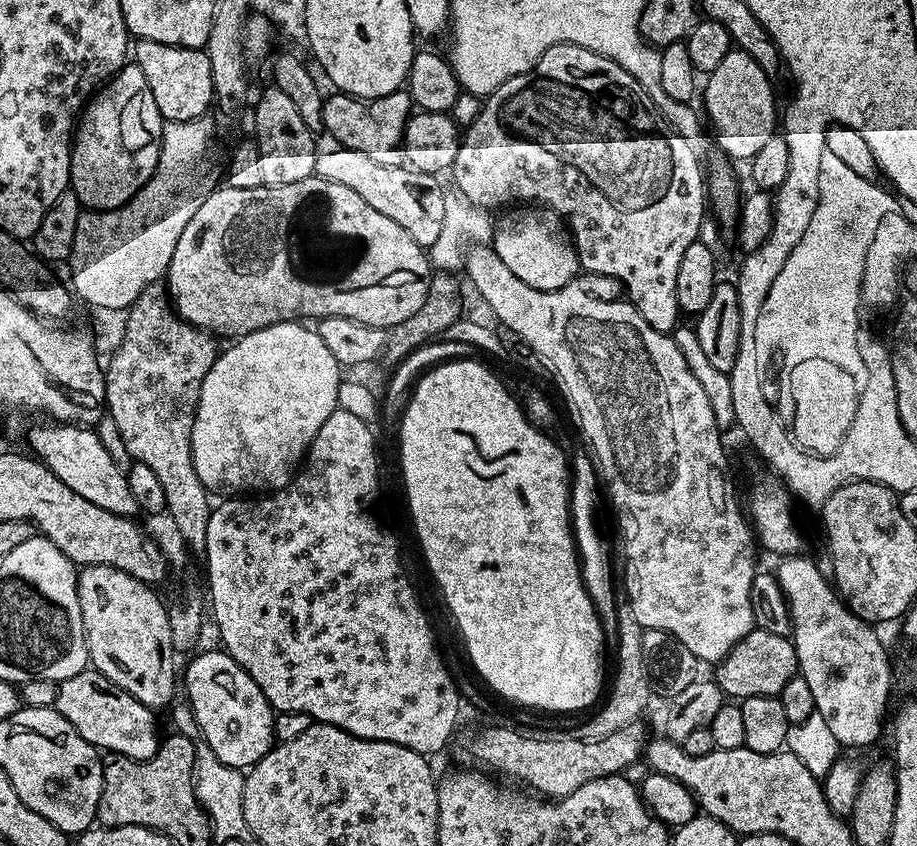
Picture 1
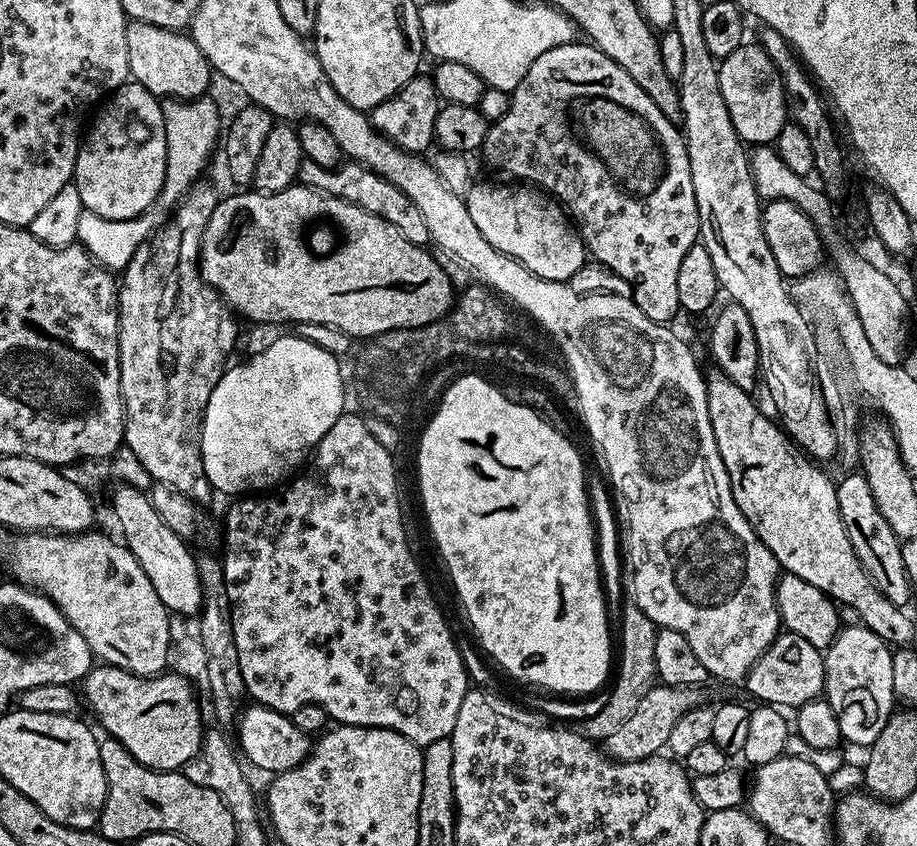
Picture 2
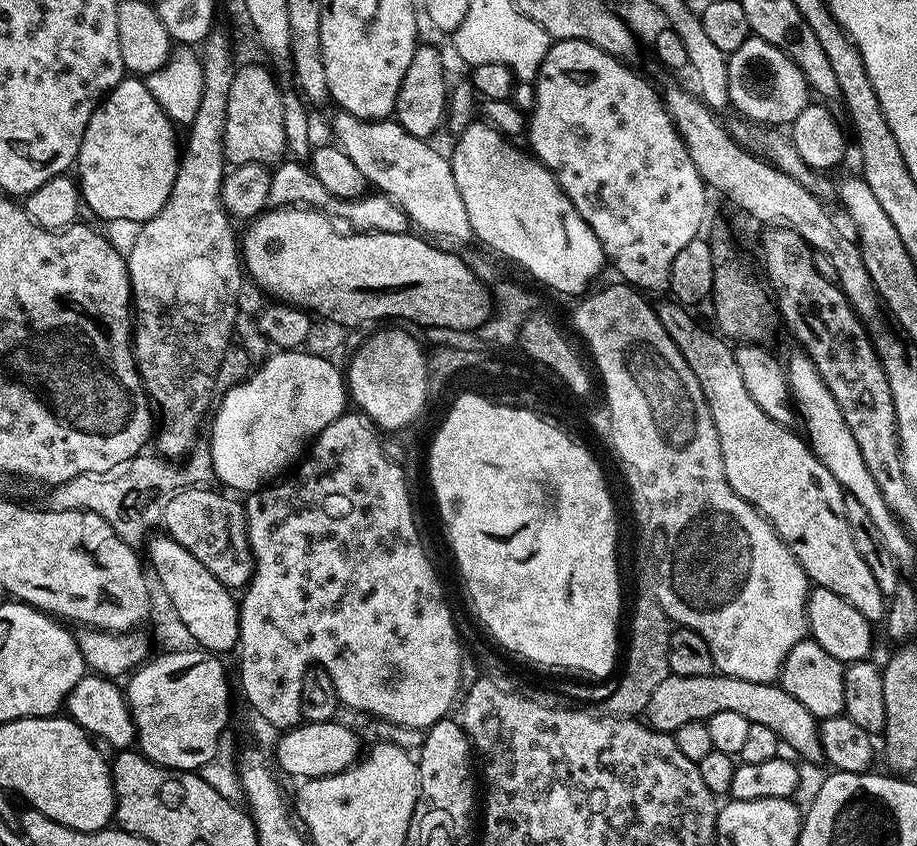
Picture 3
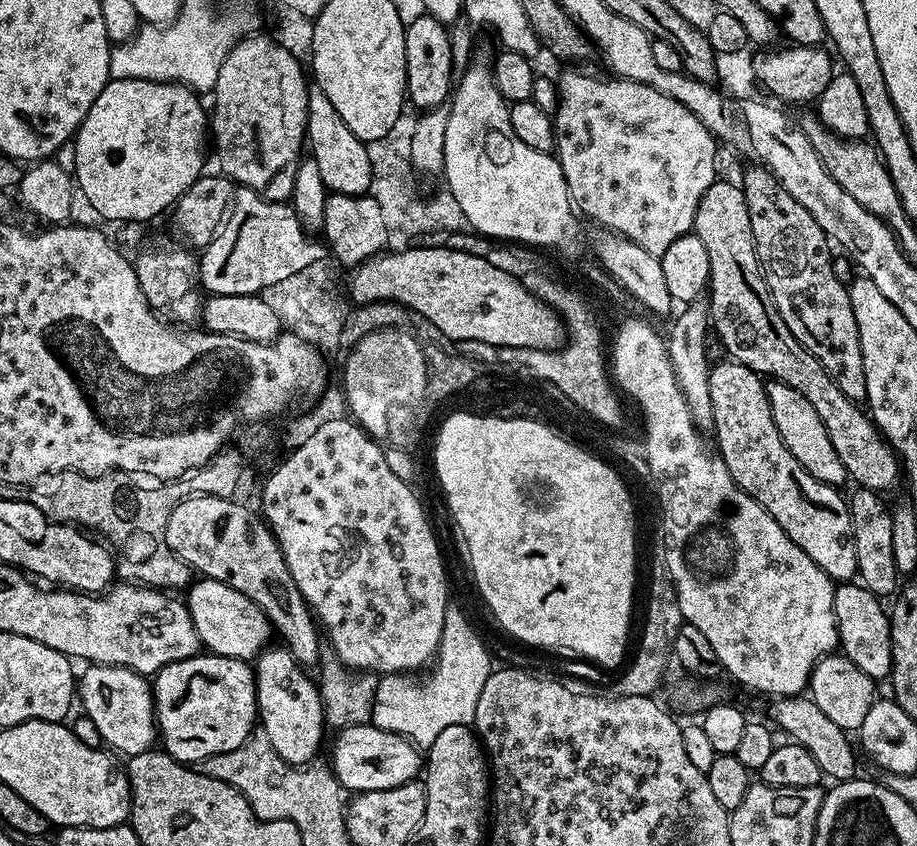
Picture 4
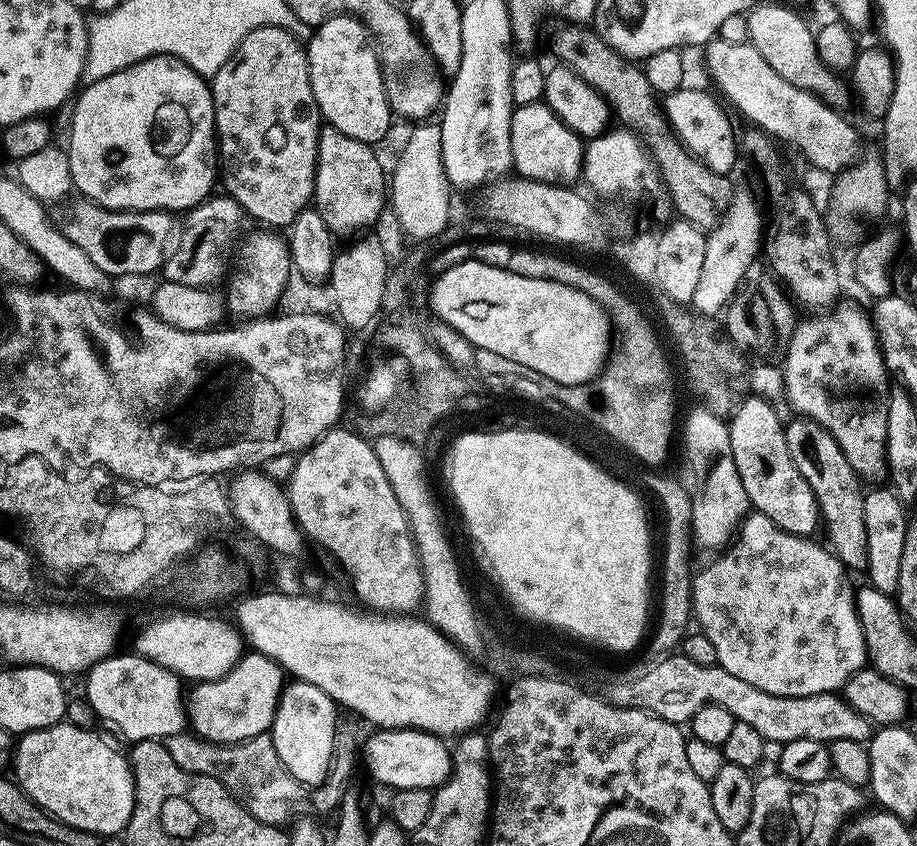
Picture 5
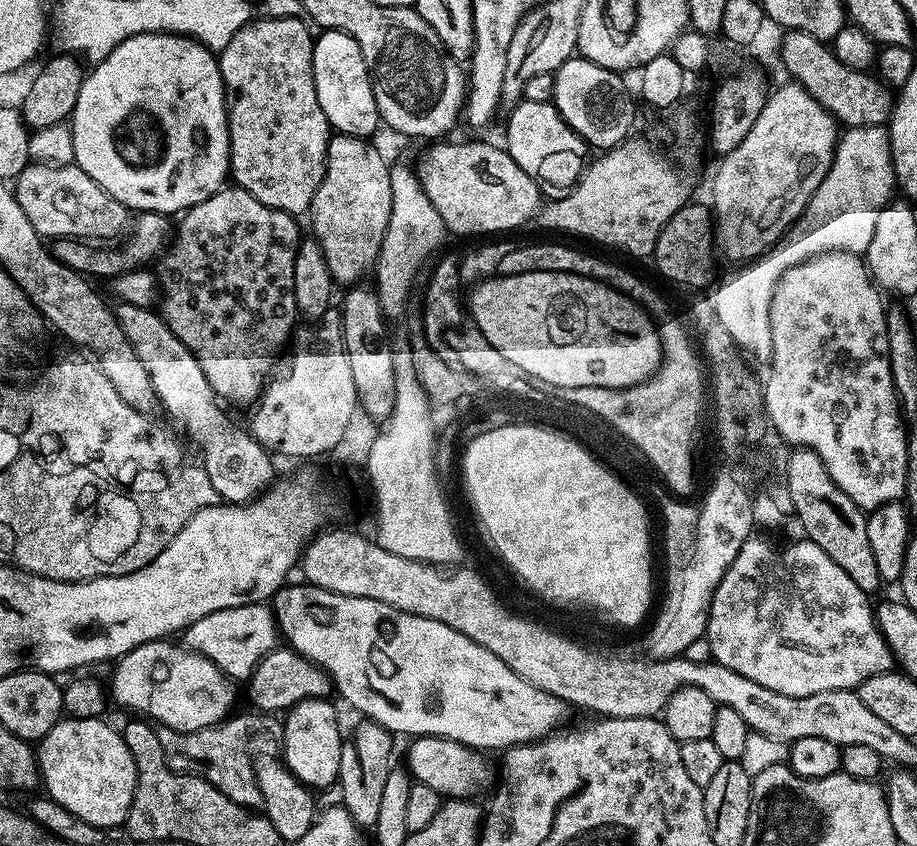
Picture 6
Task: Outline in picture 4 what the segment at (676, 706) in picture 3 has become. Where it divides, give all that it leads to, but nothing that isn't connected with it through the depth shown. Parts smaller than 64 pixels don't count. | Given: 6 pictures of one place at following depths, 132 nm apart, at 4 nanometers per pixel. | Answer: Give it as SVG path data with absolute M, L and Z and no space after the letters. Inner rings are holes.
M801 694L798 696L782 696L782 697L773 699L771 701L771 704L772 704L772 720L773 720L773 721L771 720L771 723L773 725L775 725L775 727L777 729L779 729L778 727L780 727L781 730L784 731L786 735L788 735L785 737L787 737L787 739L789 741L791 741L791 743L800 744L806 750L810 750L810 758L814 758L814 762L818 762L818 766L820 767L821 773L823 773L823 775L825 777L827 777L827 779L829 776L829 778L830 778L829 781L839 782L842 780L850 780L850 779L853 779L853 777L855 777L857 775L857 772L856 772L856 752L857 752L857 749L854 747L854 744L853 744L854 749L852 749L852 744L850 741L848 741L848 740L851 740L849 733L843 732L842 729L840 729L840 727L838 727L838 725L835 724L835 722L831 720L831 718L826 718L826 714L822 714L822 710L818 710L818 706L816 705L816 703L814 703L813 700L811 700L807 695Z

